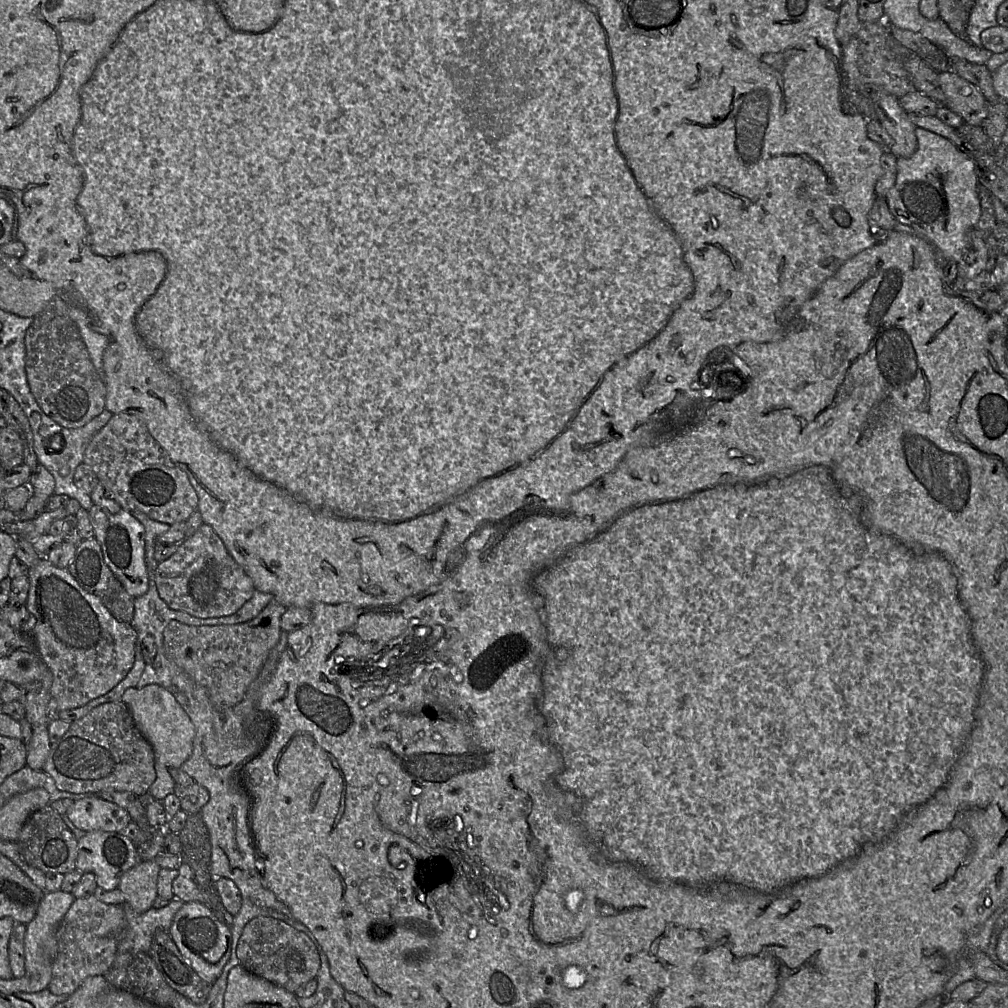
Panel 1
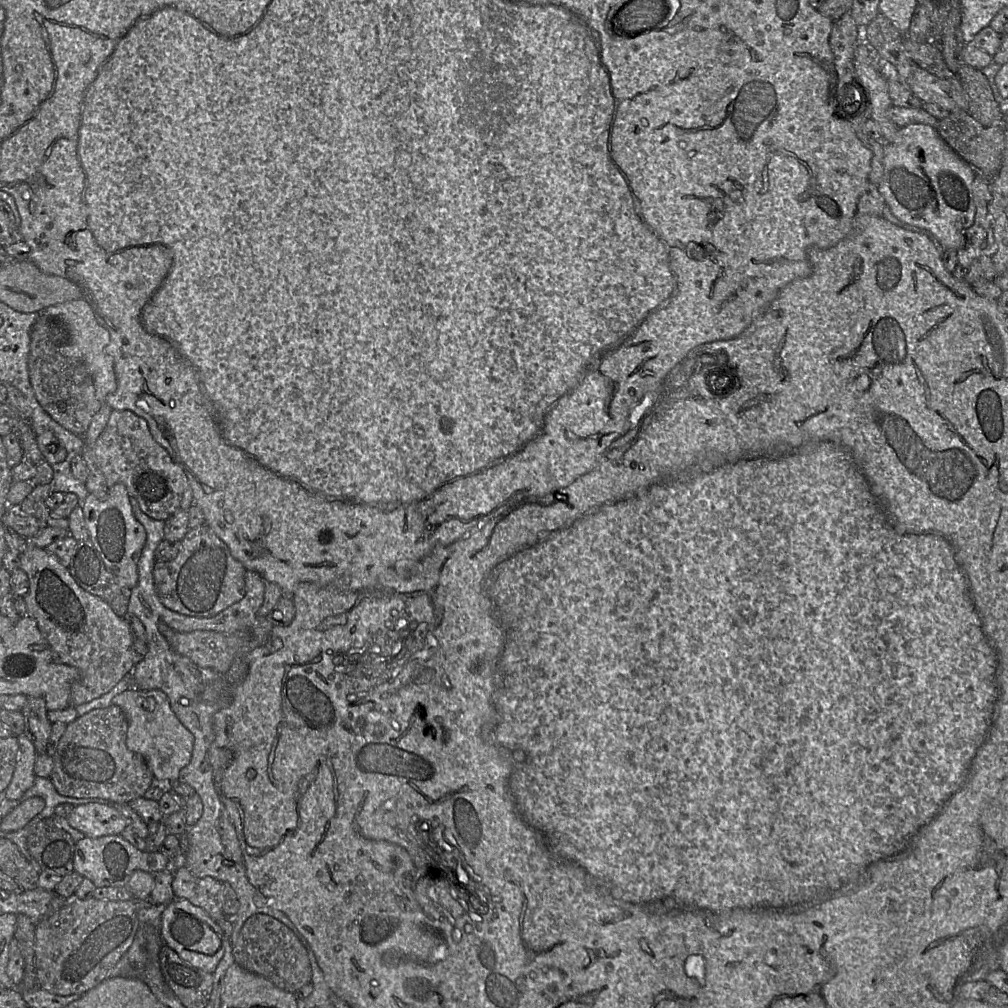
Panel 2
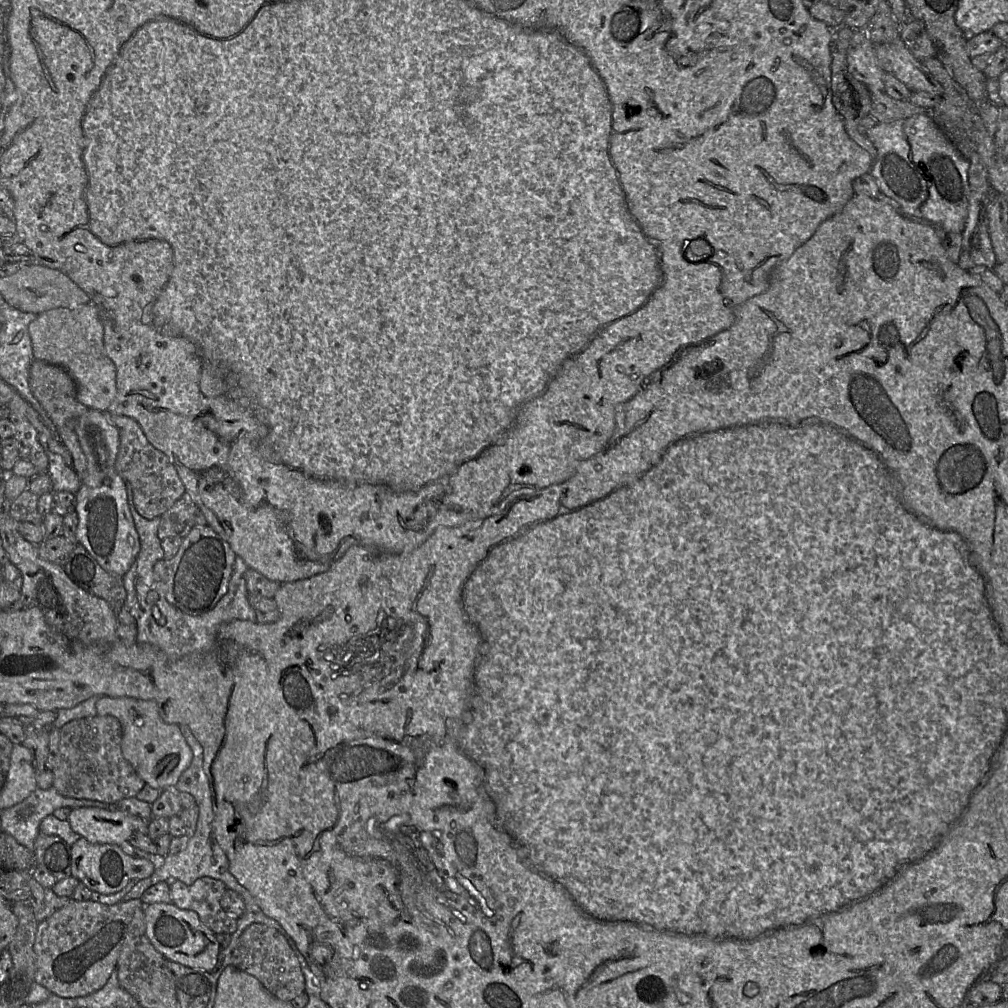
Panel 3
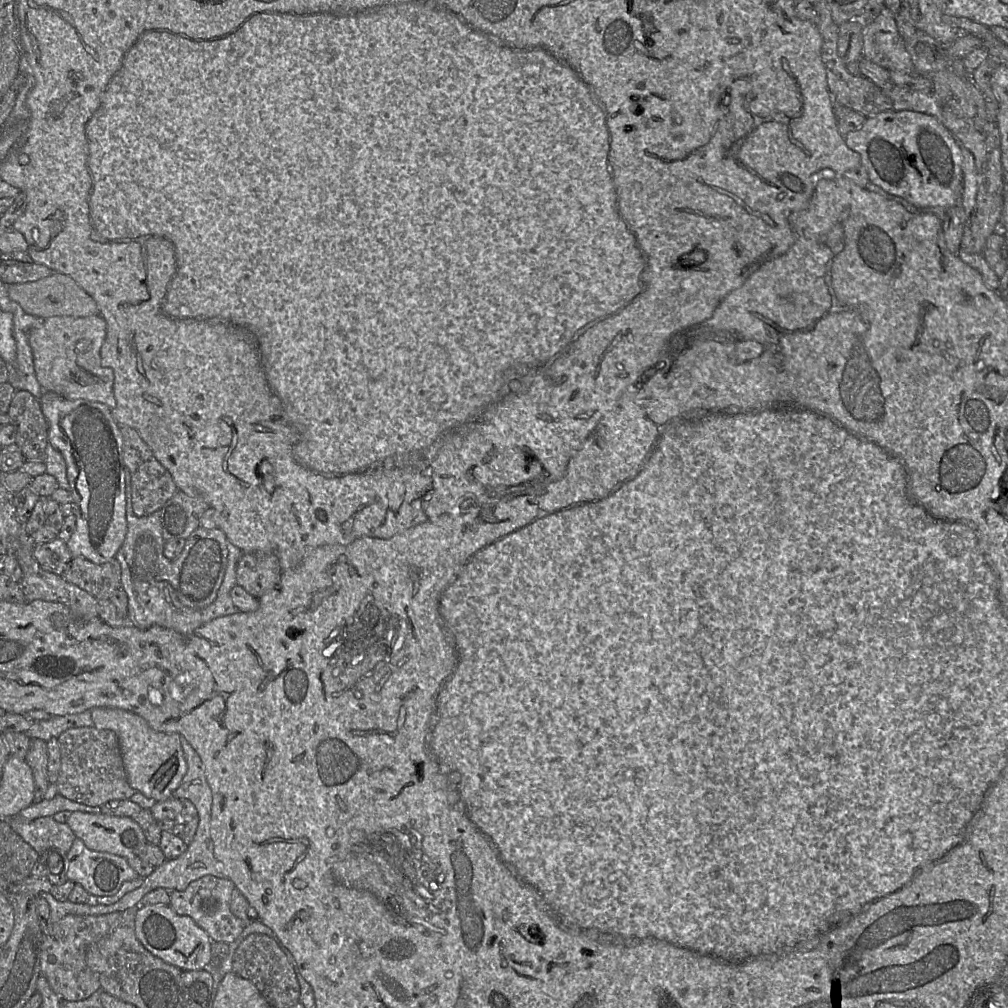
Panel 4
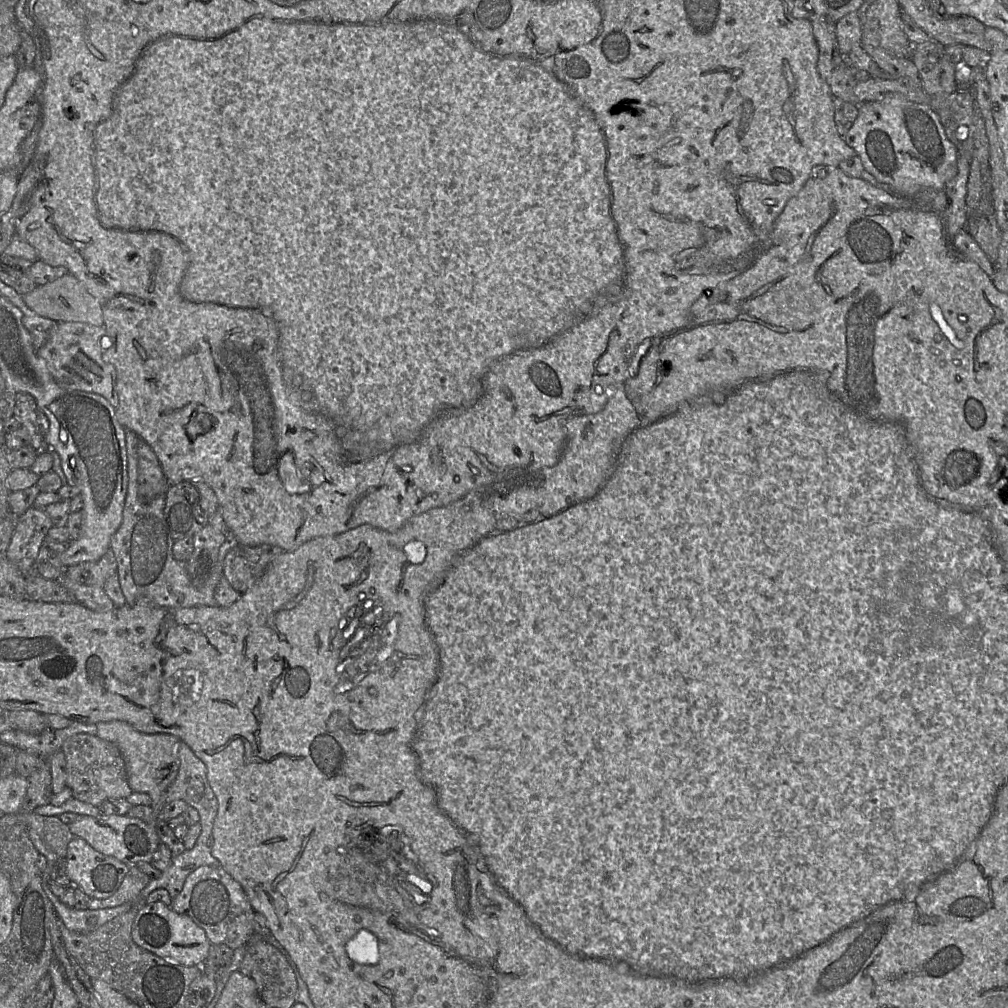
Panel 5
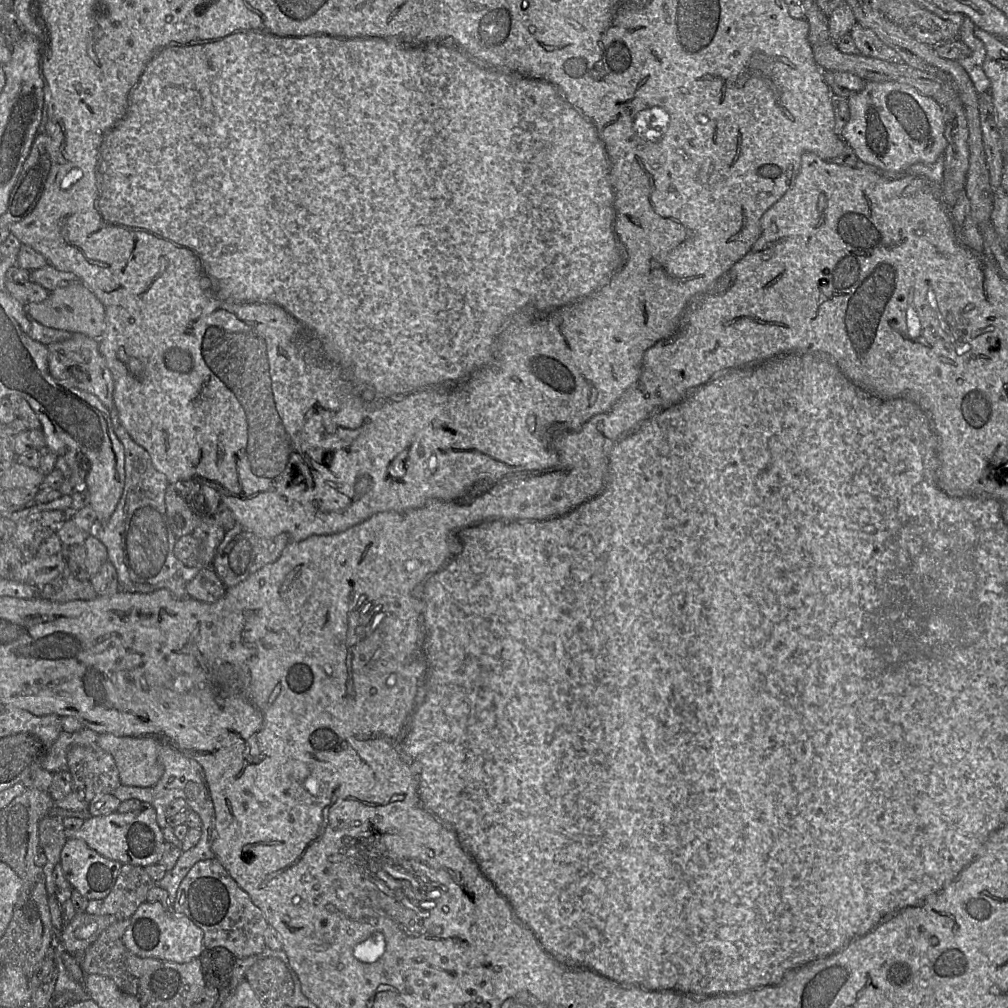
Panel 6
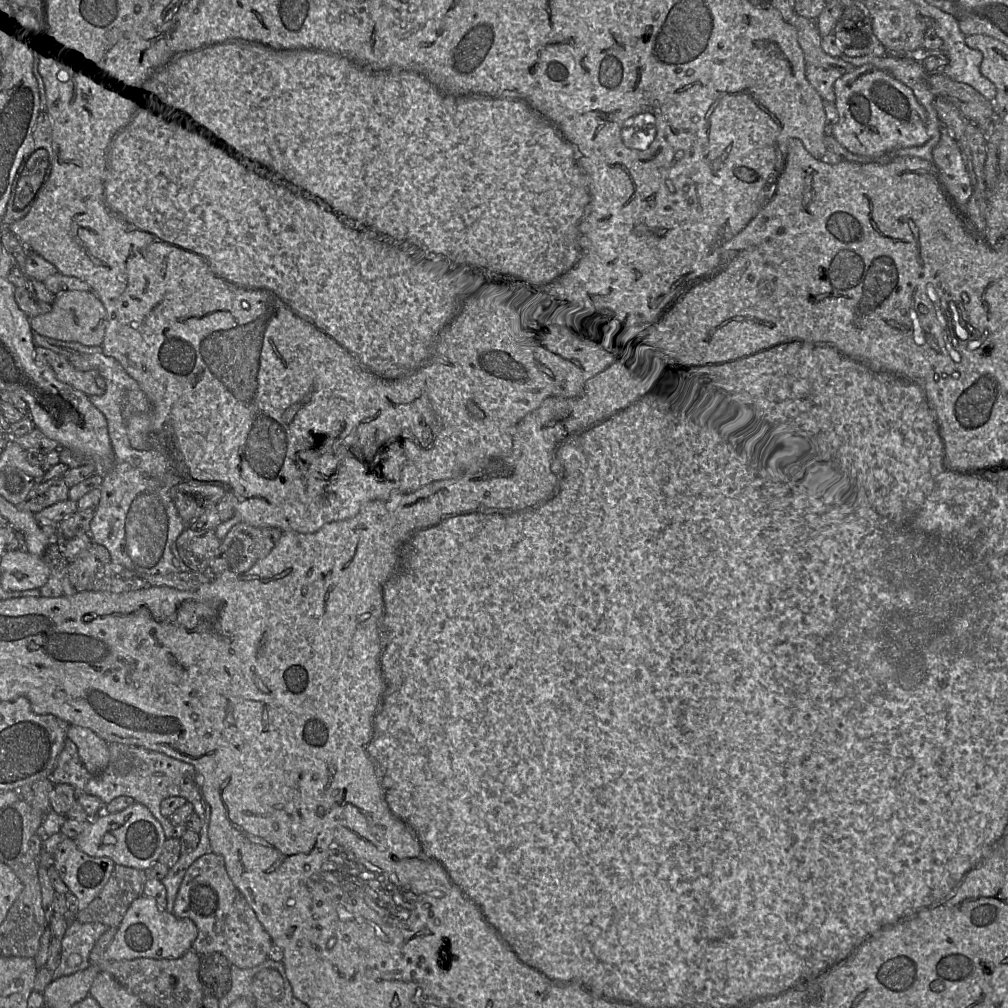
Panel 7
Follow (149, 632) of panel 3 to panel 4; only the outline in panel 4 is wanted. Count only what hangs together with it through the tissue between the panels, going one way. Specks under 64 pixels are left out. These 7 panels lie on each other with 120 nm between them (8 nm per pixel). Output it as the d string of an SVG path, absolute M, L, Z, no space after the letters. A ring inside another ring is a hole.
M124 466L126 477L126 520L127 533L125 540L116 554L116 560L121 565L121 584L128 598L128 618L140 629L161 626L178 633L189 635L207 622L221 616L238 612L233 604L230 592L237 585L236 568L243 552L228 541L228 567L213 603L205 608L186 607L178 599L171 584L158 580L159 572L169 566L171 560L164 555L165 540L162 535L161 512L138 517L133 511L132 481L129 469Z

